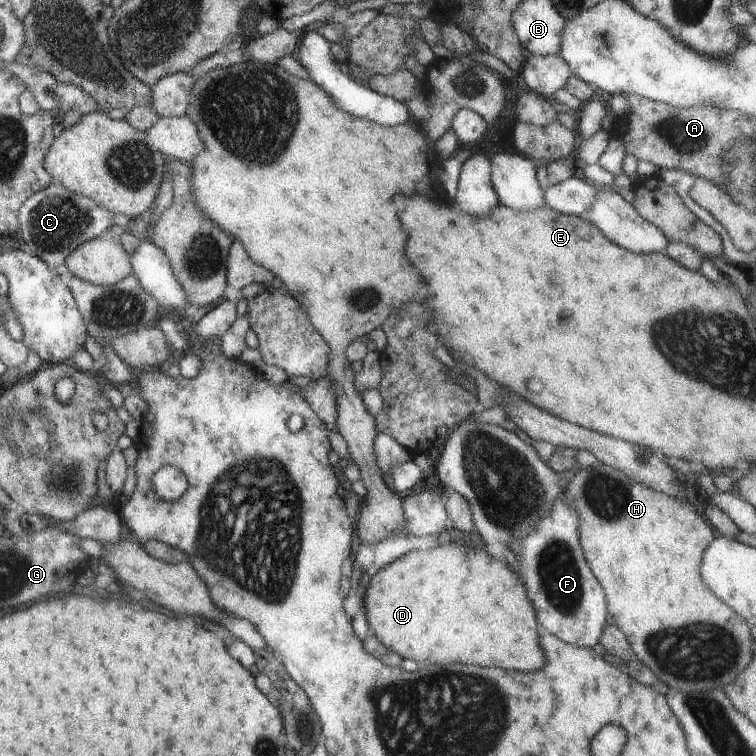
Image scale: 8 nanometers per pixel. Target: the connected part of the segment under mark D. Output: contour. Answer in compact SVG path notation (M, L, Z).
M439 544L435 548L426 550L410 550L391 562L384 562L384 568L369 570L369 580L361 598L361 607L367 623L367 630L373 634L385 648L391 652L395 650L397 656L409 658L419 664L433 664L433 662L463 662L463 664L477 664L477 666L499 666L505 670L539 670L545 664L543 650L539 648L539 629L535 622L535 610L531 608L531 602L525 596L525 590L521 586L521 578L503 562L495 560L493 556L486 554L484 550L477 552L460 551L461 544Z

